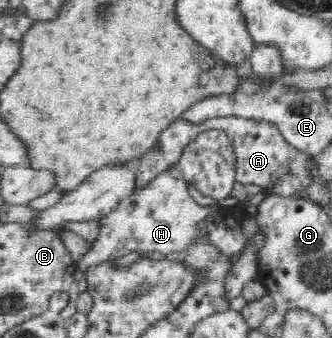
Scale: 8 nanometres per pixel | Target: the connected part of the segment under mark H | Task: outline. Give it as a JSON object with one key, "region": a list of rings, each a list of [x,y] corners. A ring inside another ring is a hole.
{"region":[[[173,162],[161,171],[151,183],[135,189],[125,197],[111,213],[99,220],[99,236],[89,247],[89,251],[76,261],[78,273],[87,274],[89,269],[107,265],[129,255],[129,253],[149,253],[150,258],[174,258],[183,251],[198,233],[198,223],[213,211],[193,200],[187,187],[188,182],[180,162]]]}

